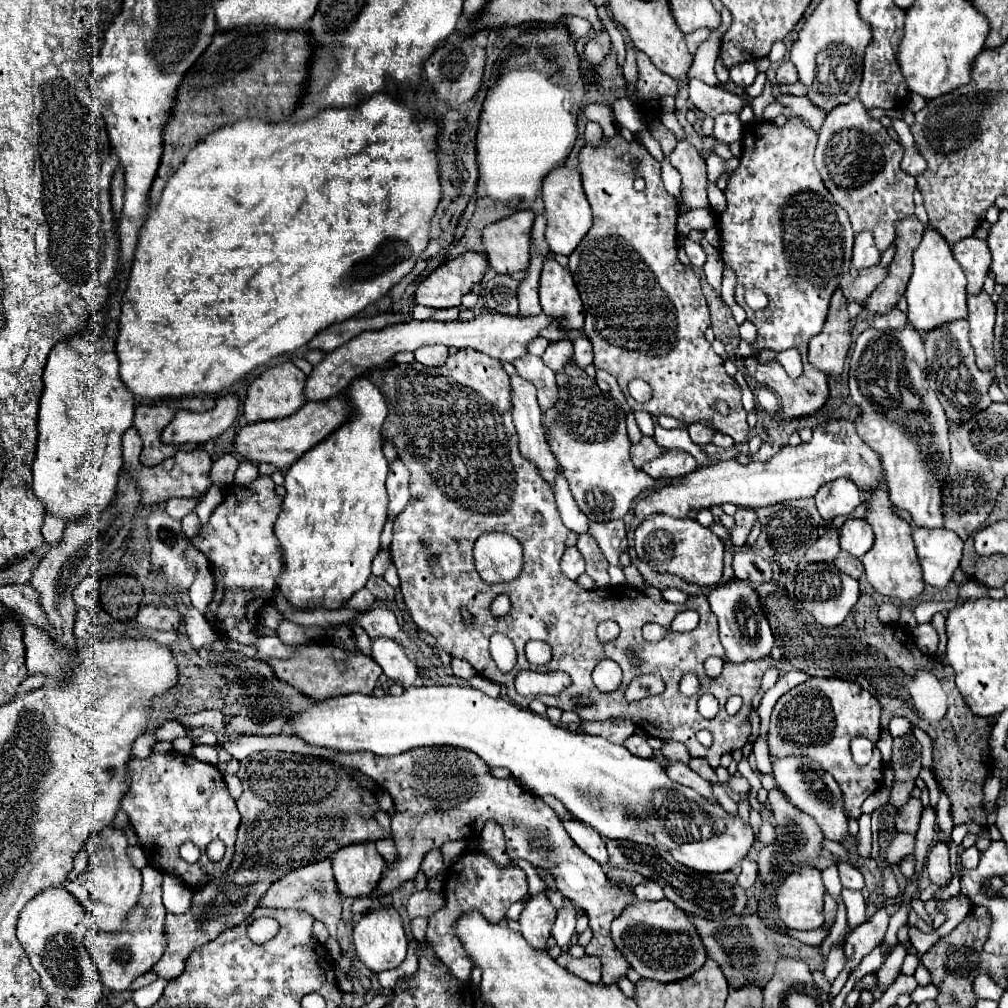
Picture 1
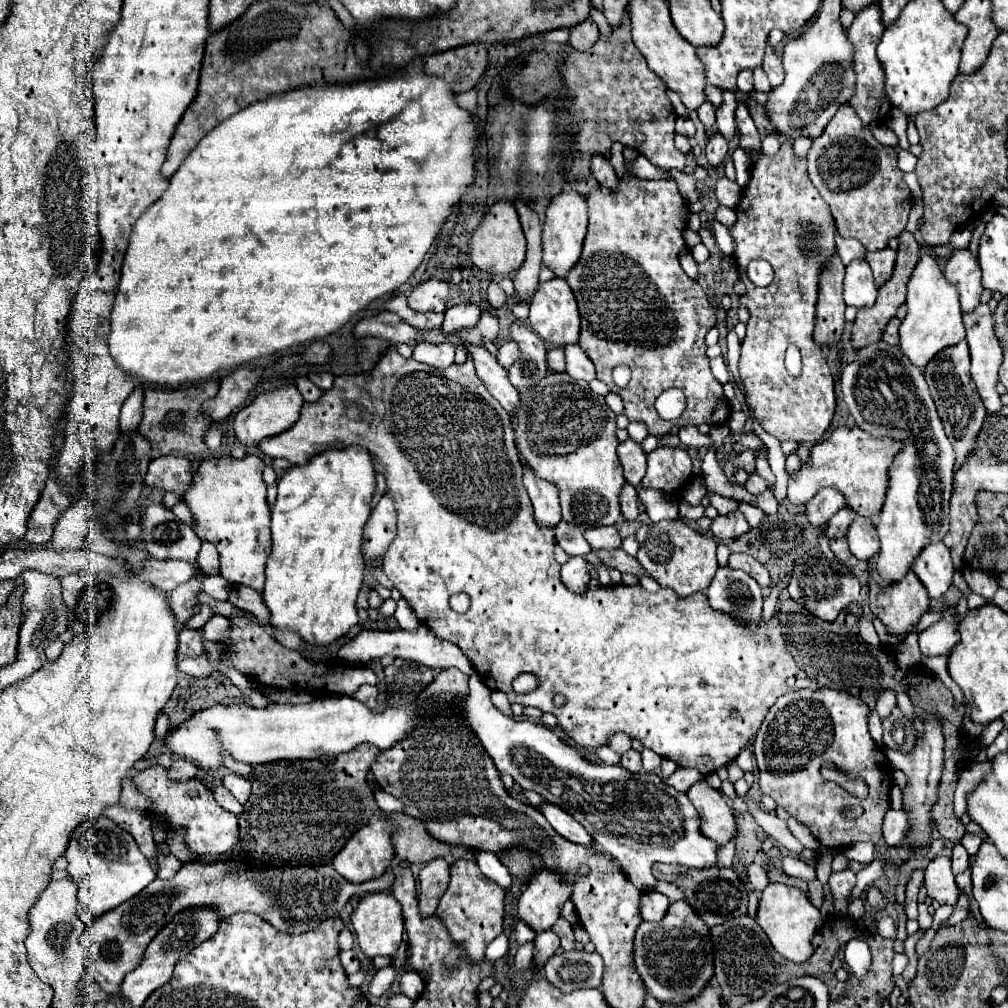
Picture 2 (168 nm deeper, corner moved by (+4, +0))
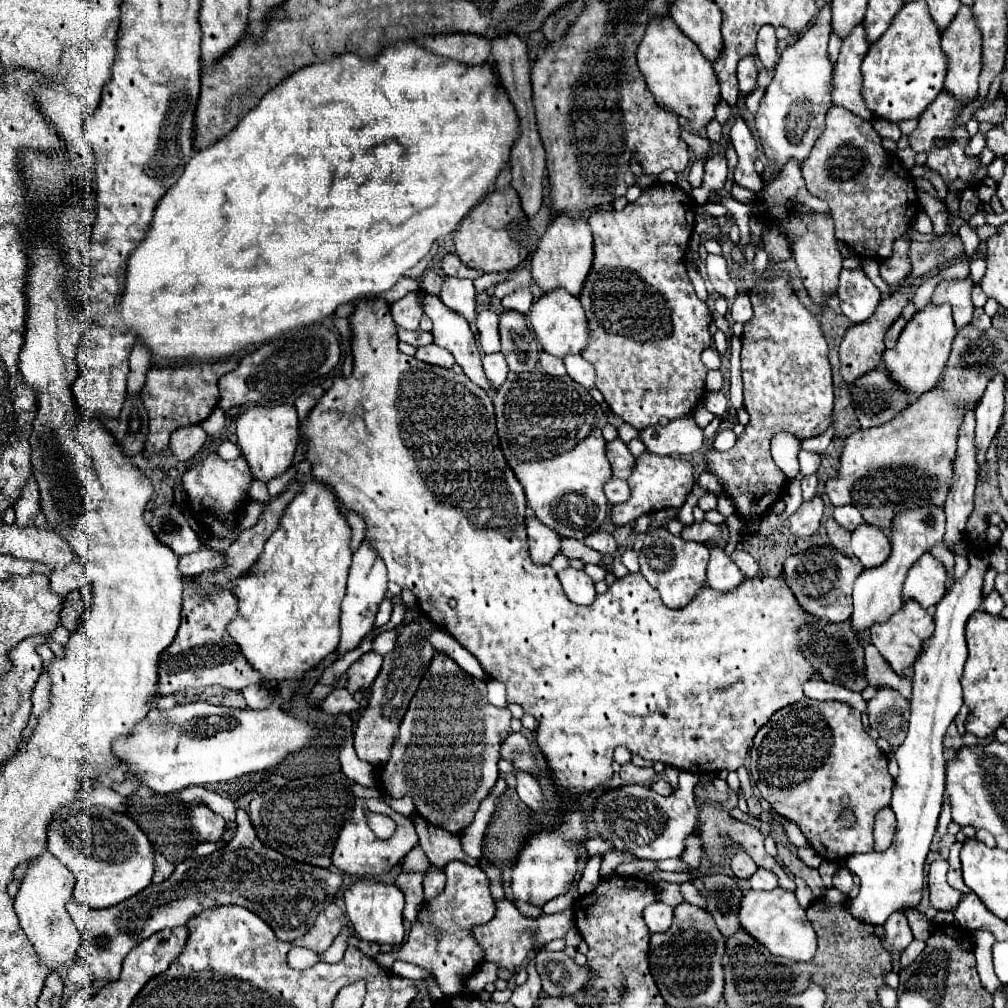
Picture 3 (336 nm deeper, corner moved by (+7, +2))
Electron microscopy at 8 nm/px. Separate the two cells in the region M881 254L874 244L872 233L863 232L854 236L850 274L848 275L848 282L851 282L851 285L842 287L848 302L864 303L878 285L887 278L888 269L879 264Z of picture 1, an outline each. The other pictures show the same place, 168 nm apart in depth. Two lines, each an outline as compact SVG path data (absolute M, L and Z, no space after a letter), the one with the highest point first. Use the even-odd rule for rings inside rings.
M863 232L854 236L854 245L850 262L849 279L855 279L860 271L872 268L880 263L881 252L878 251L874 244L872 233Z
M880 264L860 271L855 279L849 279L848 282L851 282L849 287L846 287L846 285L842 287L844 296L848 302L860 301L860 303L864 303L869 295L877 289L878 285L887 278L887 275L888 269Z

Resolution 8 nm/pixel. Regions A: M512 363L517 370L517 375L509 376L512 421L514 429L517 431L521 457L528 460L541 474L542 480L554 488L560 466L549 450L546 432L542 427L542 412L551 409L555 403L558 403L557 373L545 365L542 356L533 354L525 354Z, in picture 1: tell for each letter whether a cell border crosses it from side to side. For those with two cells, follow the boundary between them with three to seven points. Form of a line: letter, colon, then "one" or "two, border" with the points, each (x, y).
A: two, border (517, 375), (533, 385), (538, 405), (542, 411)

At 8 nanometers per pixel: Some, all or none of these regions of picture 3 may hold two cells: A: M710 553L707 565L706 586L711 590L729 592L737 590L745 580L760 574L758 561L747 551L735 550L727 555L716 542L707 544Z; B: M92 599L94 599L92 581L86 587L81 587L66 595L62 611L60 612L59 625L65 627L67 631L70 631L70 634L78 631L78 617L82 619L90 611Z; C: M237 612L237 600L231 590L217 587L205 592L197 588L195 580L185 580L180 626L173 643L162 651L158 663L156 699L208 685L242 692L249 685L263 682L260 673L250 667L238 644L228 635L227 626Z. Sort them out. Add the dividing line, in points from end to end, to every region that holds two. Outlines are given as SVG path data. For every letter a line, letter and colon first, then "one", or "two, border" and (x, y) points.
A: two, border (729, 555), (729, 558), (746, 578)
B: two, border (78, 589), (77, 598), (81, 602), (82, 616)
C: one

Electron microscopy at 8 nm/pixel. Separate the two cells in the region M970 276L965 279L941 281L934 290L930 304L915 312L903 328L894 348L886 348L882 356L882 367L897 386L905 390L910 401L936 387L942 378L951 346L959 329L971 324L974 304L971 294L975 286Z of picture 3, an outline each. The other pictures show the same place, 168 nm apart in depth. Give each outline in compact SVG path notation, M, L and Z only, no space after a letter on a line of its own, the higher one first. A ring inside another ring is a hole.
M970 276L965 279L941 281L934 290L931 303L950 304L956 328L963 329L971 324L974 304L971 294L975 286Z
M950 304L925 305L920 312L915 312L910 322L903 328L894 348L886 348L882 356L882 367L897 386L905 390L910 401L936 387L942 378L951 346L959 330L954 324Z

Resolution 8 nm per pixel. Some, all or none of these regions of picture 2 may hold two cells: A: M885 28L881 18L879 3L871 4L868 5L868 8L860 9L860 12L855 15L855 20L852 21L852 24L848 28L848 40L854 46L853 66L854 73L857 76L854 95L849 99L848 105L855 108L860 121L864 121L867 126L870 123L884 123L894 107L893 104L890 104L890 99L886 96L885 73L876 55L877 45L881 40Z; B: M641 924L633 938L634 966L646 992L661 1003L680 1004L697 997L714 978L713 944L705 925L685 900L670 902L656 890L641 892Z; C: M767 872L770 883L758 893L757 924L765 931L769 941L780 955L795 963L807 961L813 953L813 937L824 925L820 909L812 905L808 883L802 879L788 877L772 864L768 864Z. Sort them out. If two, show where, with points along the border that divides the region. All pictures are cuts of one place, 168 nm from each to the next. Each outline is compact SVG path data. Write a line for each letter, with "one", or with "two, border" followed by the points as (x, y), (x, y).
A: one
B: two, border (670, 902), (664, 914), (658, 920), (642, 920)
C: two, border (770, 882), (777, 881), (797, 886), (808, 896)

